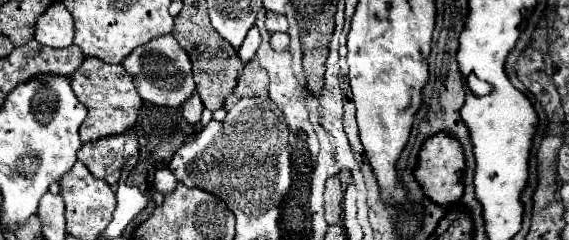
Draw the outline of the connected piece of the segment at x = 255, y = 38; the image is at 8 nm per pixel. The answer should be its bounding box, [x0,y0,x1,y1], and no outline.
[239,26,261,64]

